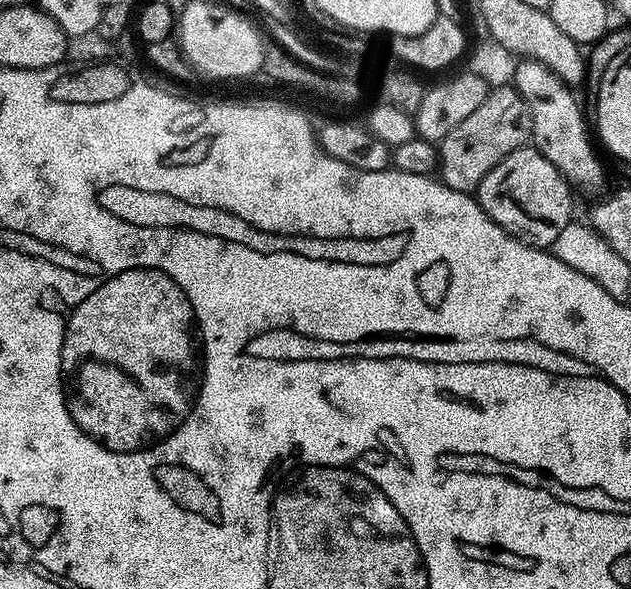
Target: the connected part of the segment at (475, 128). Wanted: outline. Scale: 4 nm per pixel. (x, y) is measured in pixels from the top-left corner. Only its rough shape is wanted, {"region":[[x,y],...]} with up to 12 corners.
{"region":[[512,86],[437,145],[441,183],[473,193],[531,135]]}

